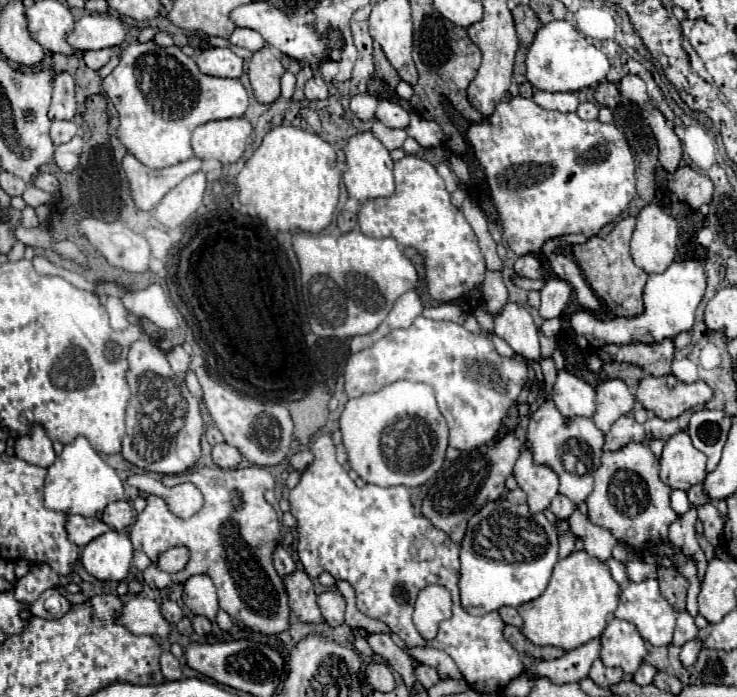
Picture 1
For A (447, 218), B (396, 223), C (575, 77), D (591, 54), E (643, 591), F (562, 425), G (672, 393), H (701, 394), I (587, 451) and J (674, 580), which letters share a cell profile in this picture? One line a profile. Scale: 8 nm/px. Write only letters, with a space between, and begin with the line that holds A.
A B
C D
E
F I
G H
J

